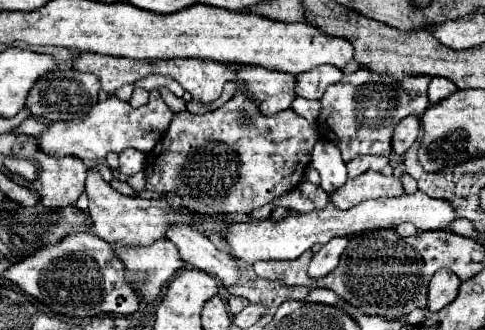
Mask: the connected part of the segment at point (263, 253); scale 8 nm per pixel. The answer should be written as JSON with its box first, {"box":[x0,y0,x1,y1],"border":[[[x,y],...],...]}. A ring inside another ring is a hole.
{"box":[223,191,457,265],"border":[[[417,191],[413,195],[403,195],[403,197],[369,199],[349,211],[341,211],[333,203],[327,203],[325,209],[315,209],[311,213],[289,213],[279,221],[273,221],[269,217],[269,219],[251,219],[247,223],[231,223],[223,241],[229,255],[253,265],[255,261],[261,261],[261,259],[265,261],[297,259],[315,243],[325,245],[333,237],[351,237],[369,229],[395,229],[405,221],[413,223],[419,231],[437,231],[437,229],[445,229],[455,219],[457,219],[457,211],[449,205],[449,201],[431,199],[425,193]]]}

